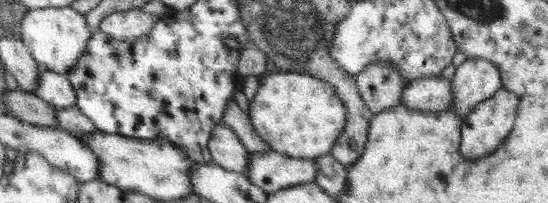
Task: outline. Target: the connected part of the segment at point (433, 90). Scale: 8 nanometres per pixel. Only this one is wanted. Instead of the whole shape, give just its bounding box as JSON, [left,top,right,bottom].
[400,76,452,112]

